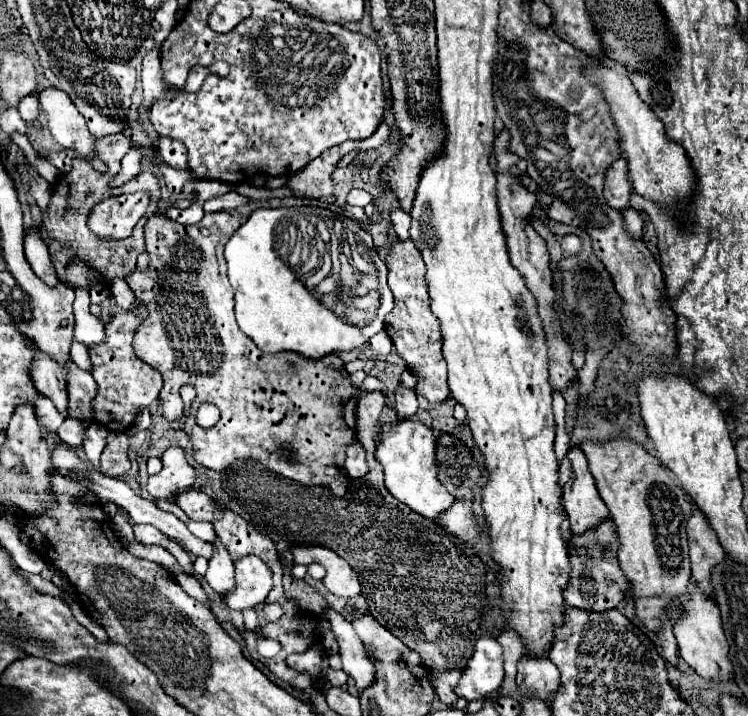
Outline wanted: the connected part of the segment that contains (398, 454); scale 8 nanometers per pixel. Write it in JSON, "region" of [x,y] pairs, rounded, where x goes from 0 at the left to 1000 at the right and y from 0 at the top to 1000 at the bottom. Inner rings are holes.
{"region":[[[535,588],[524,594],[511,594],[511,608],[505,613],[503,641],[513,652],[516,683],[553,716],[586,728],[588,716],[604,708],[604,689],[583,666],[583,610],[580,602],[559,588]]]}

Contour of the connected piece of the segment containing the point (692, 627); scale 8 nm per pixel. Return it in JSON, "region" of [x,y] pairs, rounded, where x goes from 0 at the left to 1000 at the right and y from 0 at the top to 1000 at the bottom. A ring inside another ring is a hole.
{"region":[[[922,811],[922,834],[909,834],[906,842],[912,842],[912,856],[909,862],[901,865],[901,887],[906,895],[909,918],[928,934],[939,948],[952,951],[952,954],[965,954],[979,948],[979,926],[973,923],[973,895],[965,881],[965,867],[963,867],[963,851],[957,848],[955,839],[944,837],[930,814]]]}

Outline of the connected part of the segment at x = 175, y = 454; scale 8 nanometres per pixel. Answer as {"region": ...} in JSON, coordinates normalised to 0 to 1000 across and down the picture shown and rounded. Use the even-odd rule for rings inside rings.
{"region":[[[227,624],[219,635],[217,635],[217,658],[211,663],[198,666],[198,689],[203,697],[209,700],[222,700],[243,686],[249,686],[262,663],[259,655],[251,649],[246,630],[241,624]]]}

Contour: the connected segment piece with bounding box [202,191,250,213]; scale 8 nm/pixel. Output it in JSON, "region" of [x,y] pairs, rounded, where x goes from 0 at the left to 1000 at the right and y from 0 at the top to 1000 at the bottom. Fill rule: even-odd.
{"region":[[[307,267],[307,270],[294,272],[294,275],[286,275],[286,278],[273,281],[270,292],[273,292],[275,297],[281,297],[281,295],[305,295],[305,292],[316,292],[318,286],[332,284],[332,281],[334,281],[332,275],[324,275],[324,272],[313,270],[313,267]]]}

